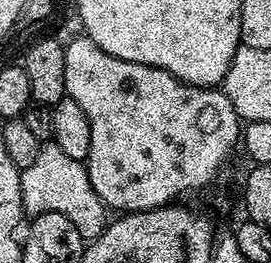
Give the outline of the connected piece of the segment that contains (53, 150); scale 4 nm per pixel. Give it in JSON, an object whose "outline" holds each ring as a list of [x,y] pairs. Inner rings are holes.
{"outline":[[[53,142],[42,146],[32,166],[22,170],[20,175],[22,207],[31,217],[49,212],[64,214],[76,226],[76,230],[80,230],[86,242],[95,240],[106,228],[108,209],[96,190],[92,190],[85,163],[76,158],[68,158],[68,154],[64,154],[64,150],[60,150]]]}

